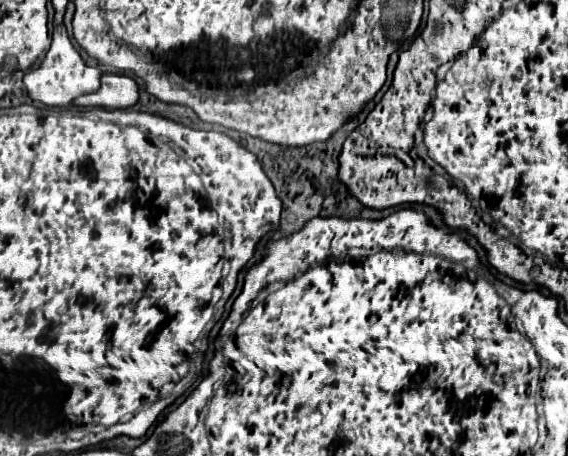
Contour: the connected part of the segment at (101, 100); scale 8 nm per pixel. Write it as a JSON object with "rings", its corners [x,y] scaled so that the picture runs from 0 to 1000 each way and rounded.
{"rings":[[[180,162],[180,189],[173,202],[130,219],[134,232],[173,232],[190,241],[218,241],[243,224],[243,184],[218,162]]]}

